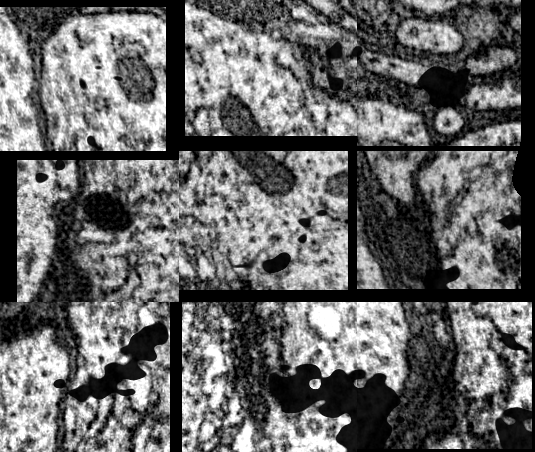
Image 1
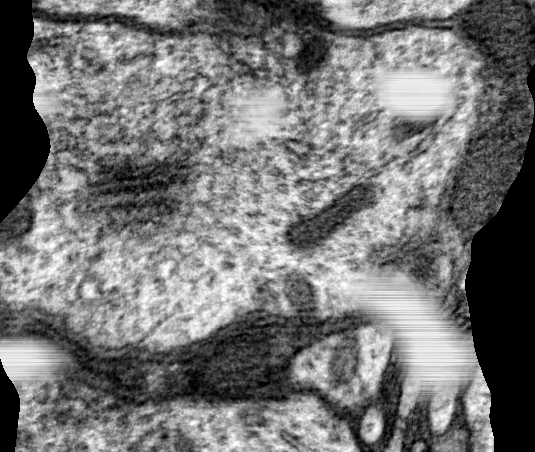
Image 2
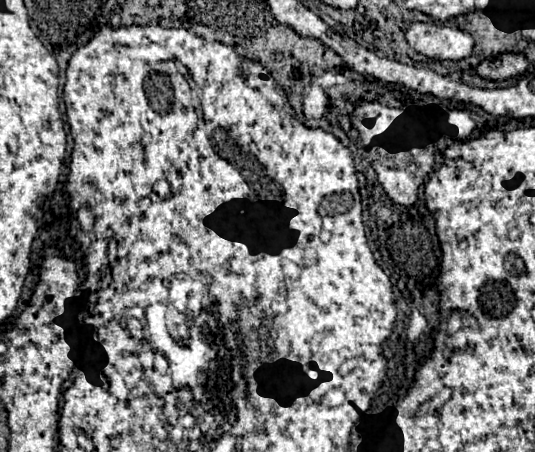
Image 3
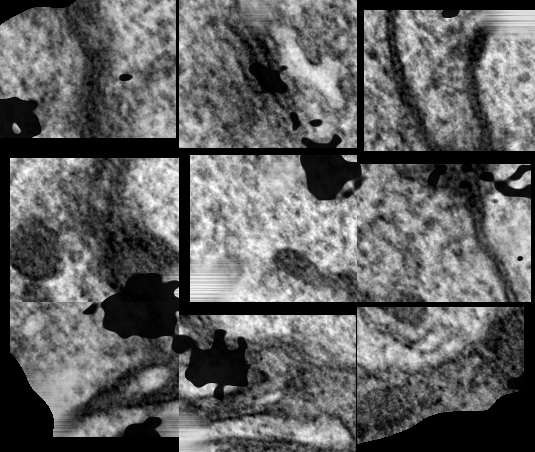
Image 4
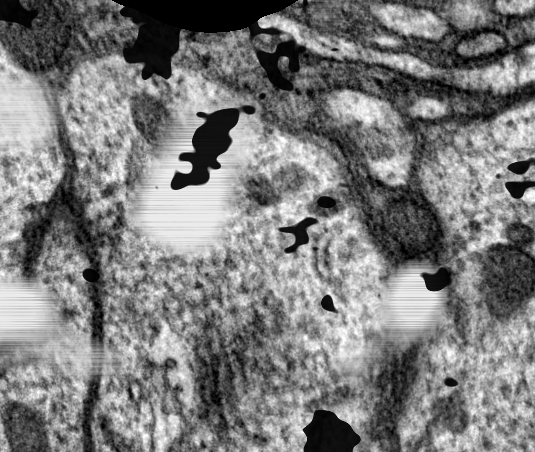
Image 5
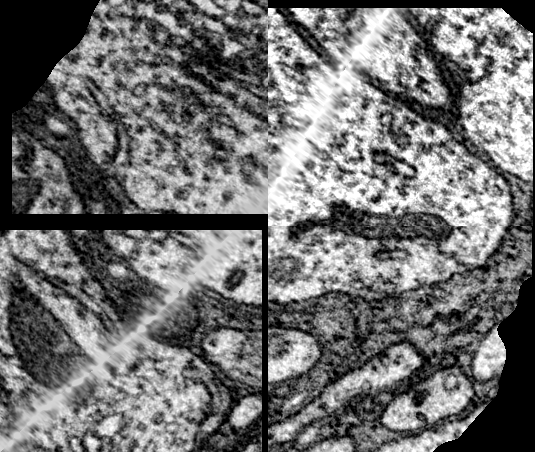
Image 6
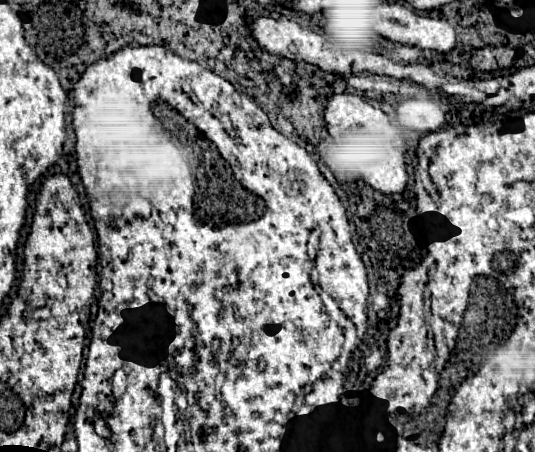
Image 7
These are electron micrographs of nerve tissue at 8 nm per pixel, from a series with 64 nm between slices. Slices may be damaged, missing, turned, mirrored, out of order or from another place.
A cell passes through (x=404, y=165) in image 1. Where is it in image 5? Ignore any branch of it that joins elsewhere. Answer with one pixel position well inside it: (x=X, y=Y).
(x=377, y=132)

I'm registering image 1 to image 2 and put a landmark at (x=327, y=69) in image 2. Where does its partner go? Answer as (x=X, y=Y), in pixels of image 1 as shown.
(x=118, y=195)

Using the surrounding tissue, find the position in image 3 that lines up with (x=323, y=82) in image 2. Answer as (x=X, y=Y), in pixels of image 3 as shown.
(x=113, y=181)

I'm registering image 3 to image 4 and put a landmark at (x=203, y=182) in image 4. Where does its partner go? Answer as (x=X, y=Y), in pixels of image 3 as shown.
(x=317, y=295)

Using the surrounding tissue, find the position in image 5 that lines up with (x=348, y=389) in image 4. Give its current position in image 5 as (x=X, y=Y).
(x=235, y=60)

